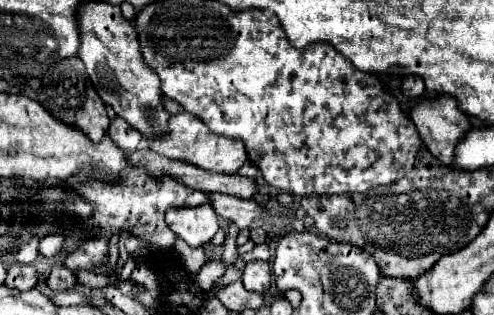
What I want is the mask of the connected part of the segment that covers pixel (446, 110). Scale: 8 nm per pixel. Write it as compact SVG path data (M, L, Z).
M449 95L425 99L413 107L411 119L431 155L441 165L451 165L457 141L471 129L469 117L459 109L457 99Z

